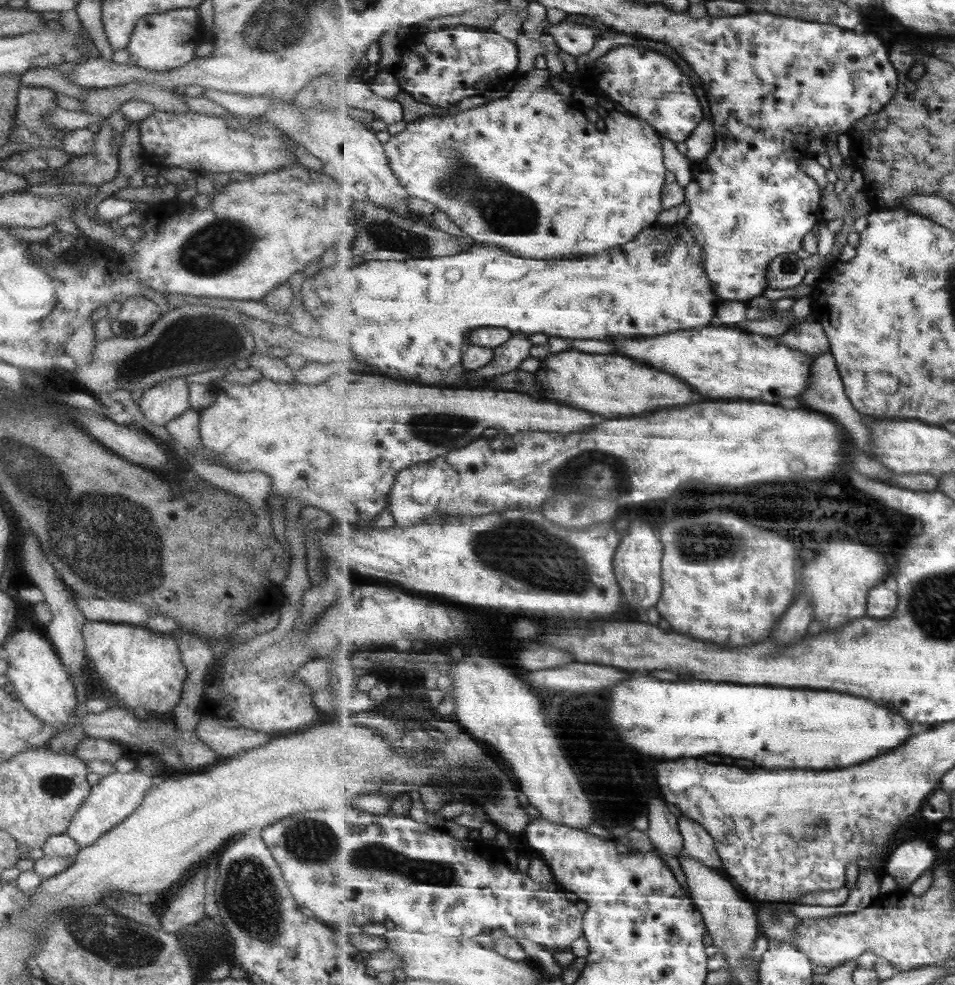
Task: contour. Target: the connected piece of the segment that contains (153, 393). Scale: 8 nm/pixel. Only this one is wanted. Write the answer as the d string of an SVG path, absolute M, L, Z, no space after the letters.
M180 376L162 380L144 390L137 403L144 420L165 427L191 408L189 384L183 378Z

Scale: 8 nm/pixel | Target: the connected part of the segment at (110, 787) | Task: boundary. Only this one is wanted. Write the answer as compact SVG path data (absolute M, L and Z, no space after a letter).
M134 770L130 773L120 773L116 771L111 775L103 777L97 785L91 788L90 794L82 803L76 815L72 818L71 825L67 828L65 833L73 837L81 847L91 845L103 834L106 834L114 825L120 824L126 817L130 816L132 812L135 812L136 808L140 807L143 795L151 789L152 782L157 780L159 779L152 780L148 774L143 774L139 770Z

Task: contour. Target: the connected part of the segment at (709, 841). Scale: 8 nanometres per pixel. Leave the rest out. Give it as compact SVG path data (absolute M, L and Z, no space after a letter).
M686 816L680 818L680 828L689 855L696 857L696 860L703 862L710 868L715 868L716 872L726 874L723 858L711 832L708 832L700 823L688 819Z

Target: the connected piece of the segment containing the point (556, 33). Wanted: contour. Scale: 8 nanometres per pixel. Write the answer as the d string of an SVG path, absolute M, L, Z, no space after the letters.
M546 19L543 23L543 32L549 32L556 40L559 40L558 44L562 50L578 58L586 57L596 48L596 32L582 24L561 21L554 25L548 23Z

